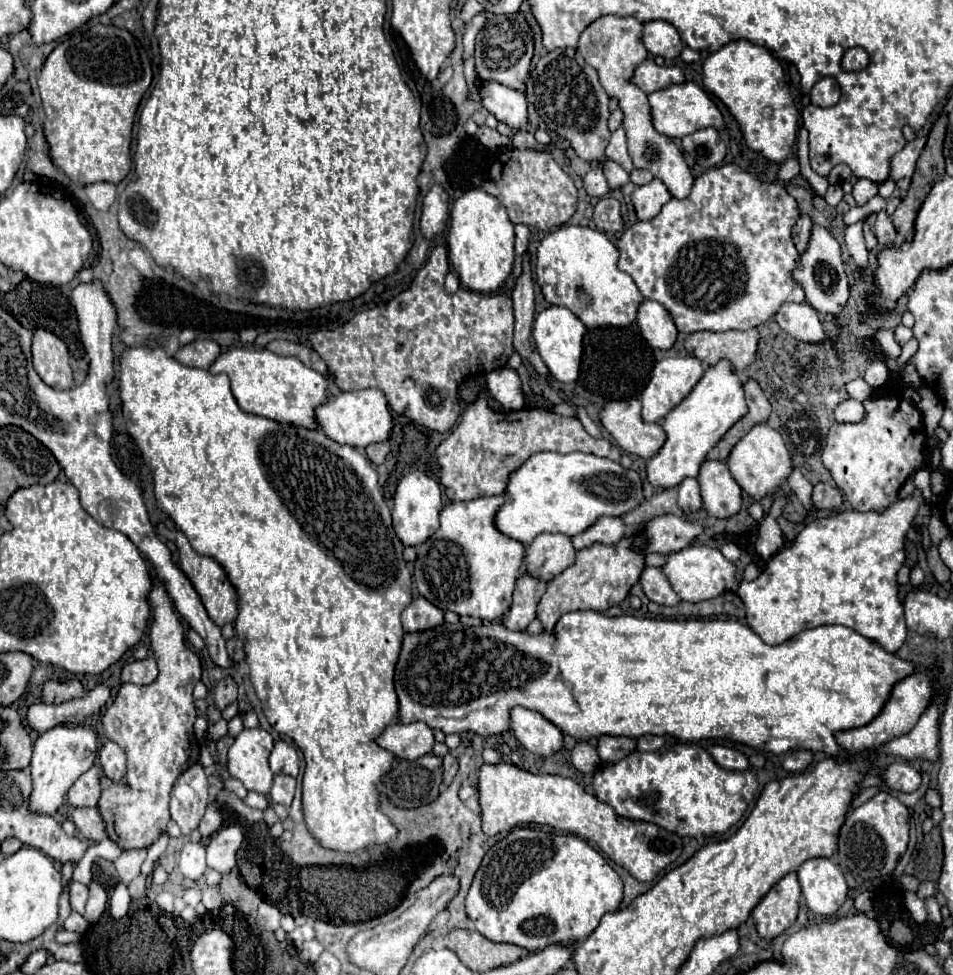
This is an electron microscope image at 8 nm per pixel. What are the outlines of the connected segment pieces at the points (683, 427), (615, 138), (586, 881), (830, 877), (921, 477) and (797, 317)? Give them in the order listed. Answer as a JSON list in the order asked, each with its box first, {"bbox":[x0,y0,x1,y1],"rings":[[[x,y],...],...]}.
[{"bbox":[647,360,747,488],"rings":[[[719,360],[715,366],[709,366],[691,394],[673,408],[661,422],[667,432],[667,442],[663,448],[647,460],[647,478],[653,486],[671,488],[681,484],[687,476],[697,476],[699,466],[703,464],[707,452],[727,434],[727,430],[747,414],[747,402],[743,392],[743,380],[735,372],[729,360]]]},{"bbox":[605,128,633,172],"rings":[[[617,128],[613,134],[611,134],[611,140],[609,140],[609,146],[605,148],[605,156],[617,164],[621,164],[627,172],[633,170],[633,164],[631,164],[631,158],[627,154],[627,138],[625,138],[625,130],[623,128]]]},{"bbox":[467,828,623,952],"rings":[[[515,828],[509,836],[505,836],[503,840],[499,840],[495,846],[491,846],[491,850],[485,854],[481,868],[475,874],[475,880],[471,884],[471,890],[467,894],[467,916],[473,922],[473,926],[477,928],[479,934],[483,934],[487,940],[491,942],[507,942],[507,944],[517,944],[521,948],[527,948],[529,952],[533,952],[533,948],[547,948],[553,944],[575,944],[575,942],[583,942],[599,924],[601,916],[607,912],[617,912],[623,900],[623,882],[617,876],[617,872],[607,864],[607,860],[595,850],[591,848],[585,840],[573,836],[573,834],[549,834],[543,830],[533,830],[533,828]]]},{"bbox":[797,858,847,916],"rings":[[[811,858],[803,862],[797,870],[797,878],[805,904],[815,914],[829,916],[837,912],[847,898],[847,882],[829,858]]]},{"bbox":[913,468,931,502],"rings":[[[919,468],[919,470],[915,472],[915,476],[913,476],[913,484],[923,490],[925,502],[931,500],[931,484],[929,484],[929,482],[931,482],[931,470],[929,470],[929,468]]]},{"bbox":[775,302,827,344],"rings":[[[785,302],[779,308],[779,312],[775,314],[775,320],[795,340],[811,342],[811,344],[821,344],[827,338],[825,332],[823,332],[819,314],[809,304],[805,304],[805,302],[801,302],[801,304]]]}]

